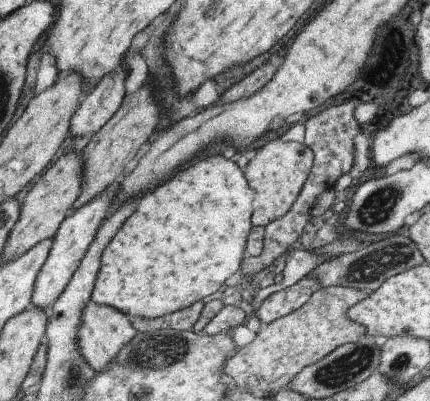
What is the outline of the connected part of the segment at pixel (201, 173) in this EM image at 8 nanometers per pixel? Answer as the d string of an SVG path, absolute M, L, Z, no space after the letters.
M220 154L202 158L202 160L198 159L192 166L180 170L168 182L163 182L146 193L137 202L132 214L122 223L118 232L110 239L106 248L102 251L99 271L97 272L89 298L96 304L115 308L117 311L123 312L128 316L153 319L172 314L177 310L194 304L196 301L202 300L202 298L206 298L206 296L210 296L212 292L216 292L224 284L227 278L238 272L241 262L247 255L247 236L248 232L250 232L250 212L252 212L251 202L253 197L253 192L248 184L246 184L244 174L238 170L238 166L232 160L222 158Z

